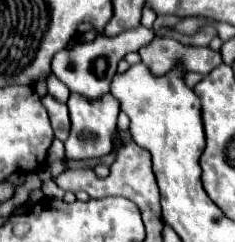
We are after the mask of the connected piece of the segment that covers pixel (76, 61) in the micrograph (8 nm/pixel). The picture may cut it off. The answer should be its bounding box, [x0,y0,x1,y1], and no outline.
[51,25,161,99]

